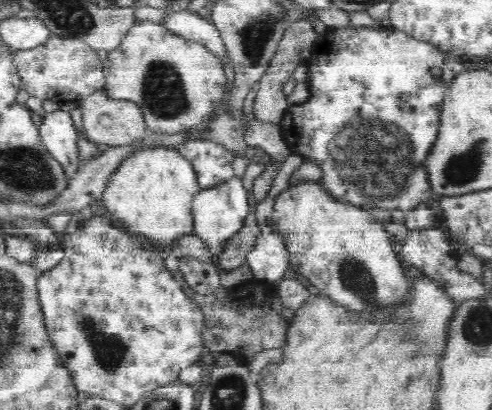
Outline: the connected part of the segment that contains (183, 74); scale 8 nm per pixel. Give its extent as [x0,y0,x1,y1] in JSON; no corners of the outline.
[102,21,230,133]

